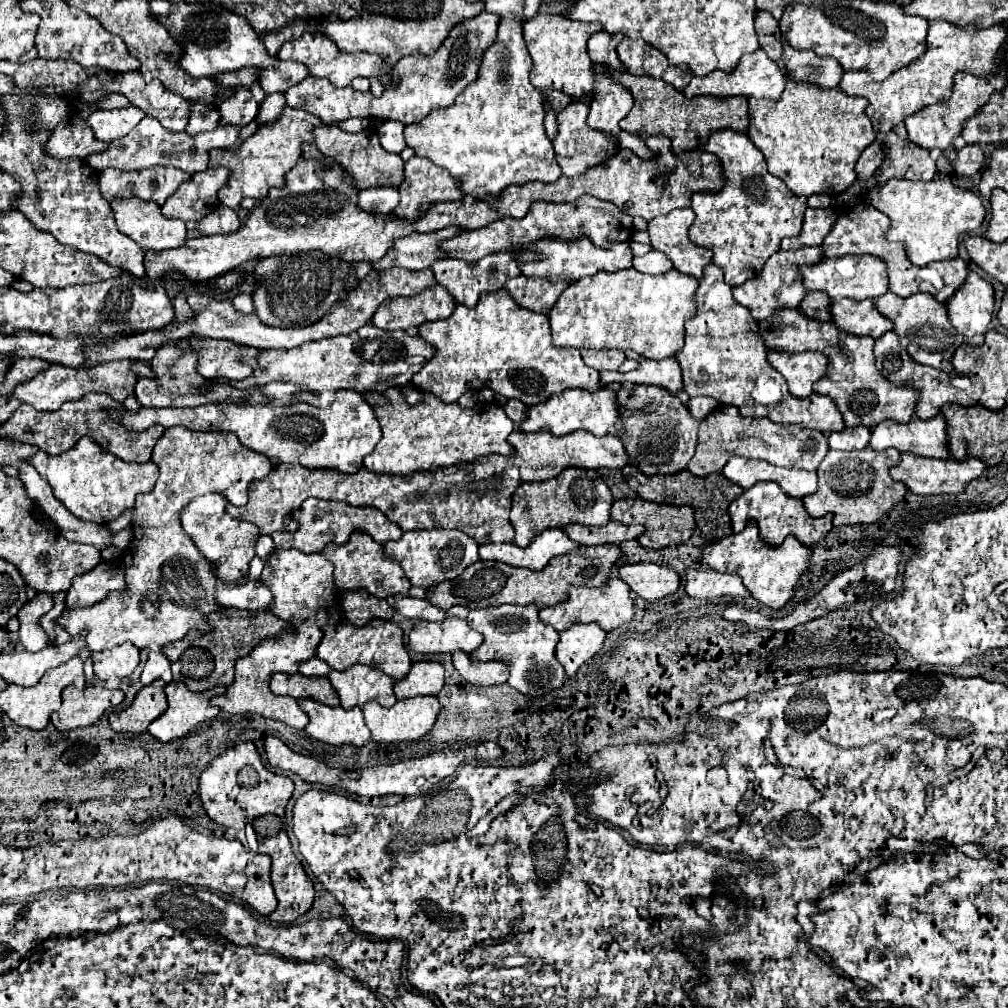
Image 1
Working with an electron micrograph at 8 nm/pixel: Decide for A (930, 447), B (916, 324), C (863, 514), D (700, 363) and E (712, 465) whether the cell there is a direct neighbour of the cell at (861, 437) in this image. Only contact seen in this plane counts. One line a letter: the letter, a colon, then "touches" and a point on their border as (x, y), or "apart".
A: touches (869, 437)
B: apart
C: touches (848, 450)
D: touches (836, 430)
E: touches (827, 440)

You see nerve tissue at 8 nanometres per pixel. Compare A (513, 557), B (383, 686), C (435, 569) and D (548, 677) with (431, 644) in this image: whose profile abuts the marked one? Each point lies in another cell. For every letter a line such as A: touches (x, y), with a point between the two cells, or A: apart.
A: apart
B: apart
C: apart
D: touches (478, 632)

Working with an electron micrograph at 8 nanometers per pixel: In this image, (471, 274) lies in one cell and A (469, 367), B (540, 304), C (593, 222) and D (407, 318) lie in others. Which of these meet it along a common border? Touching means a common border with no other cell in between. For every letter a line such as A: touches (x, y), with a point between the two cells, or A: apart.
A: touches (478, 298)
B: touches (510, 279)
C: touches (477, 260)
D: touches (448, 292)

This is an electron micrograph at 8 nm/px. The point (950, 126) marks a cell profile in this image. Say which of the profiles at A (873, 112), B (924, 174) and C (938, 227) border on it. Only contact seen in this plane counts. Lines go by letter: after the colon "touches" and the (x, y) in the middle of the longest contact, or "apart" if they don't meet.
A: touches (951, 89)
B: touches (918, 144)
C: apart

